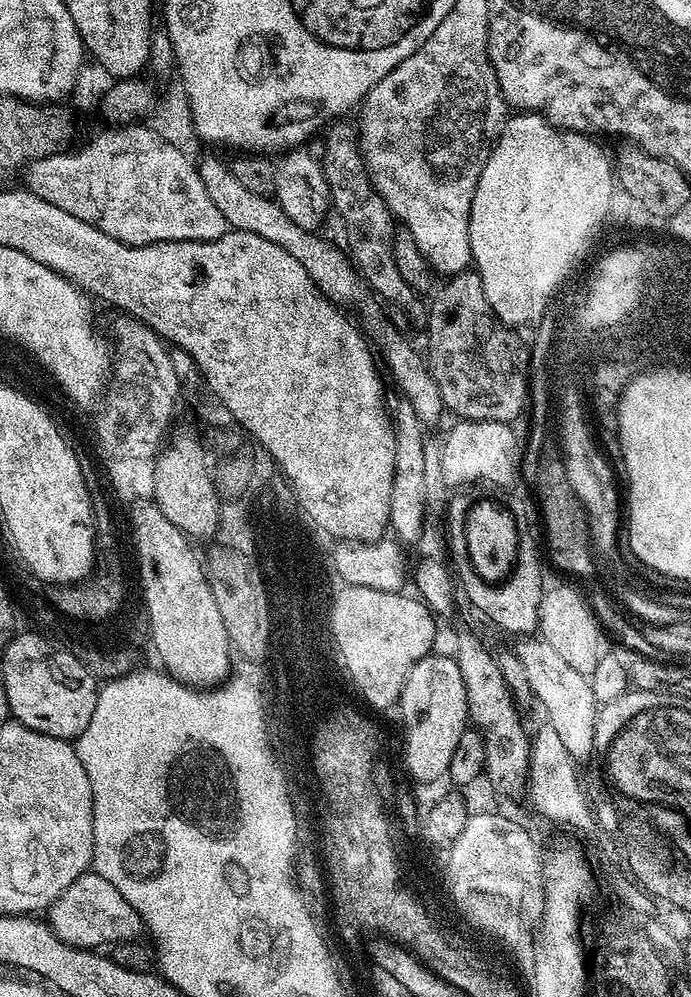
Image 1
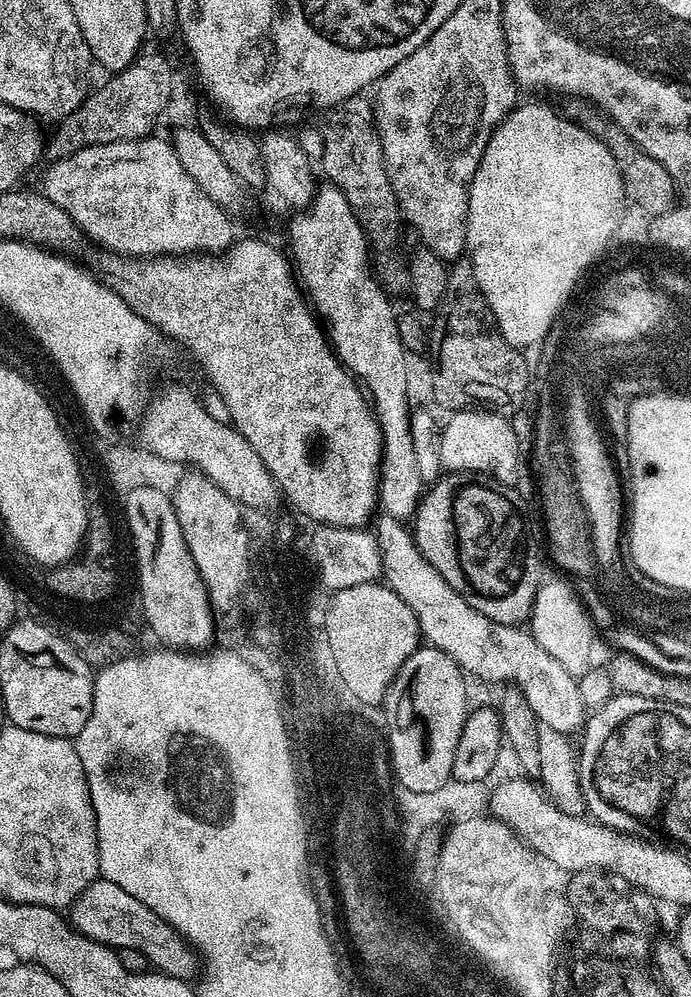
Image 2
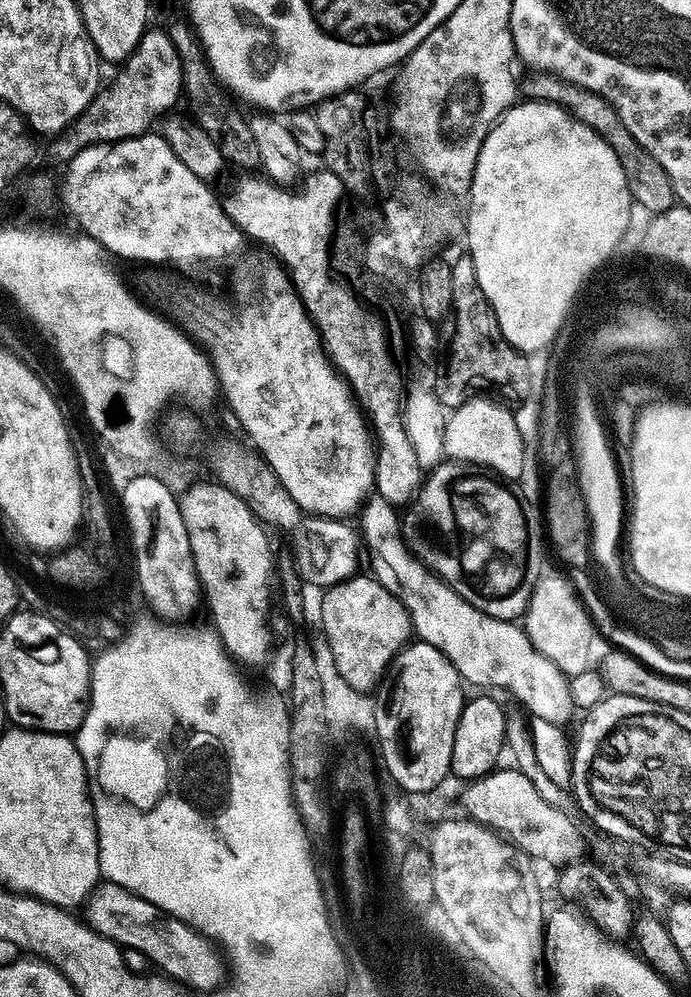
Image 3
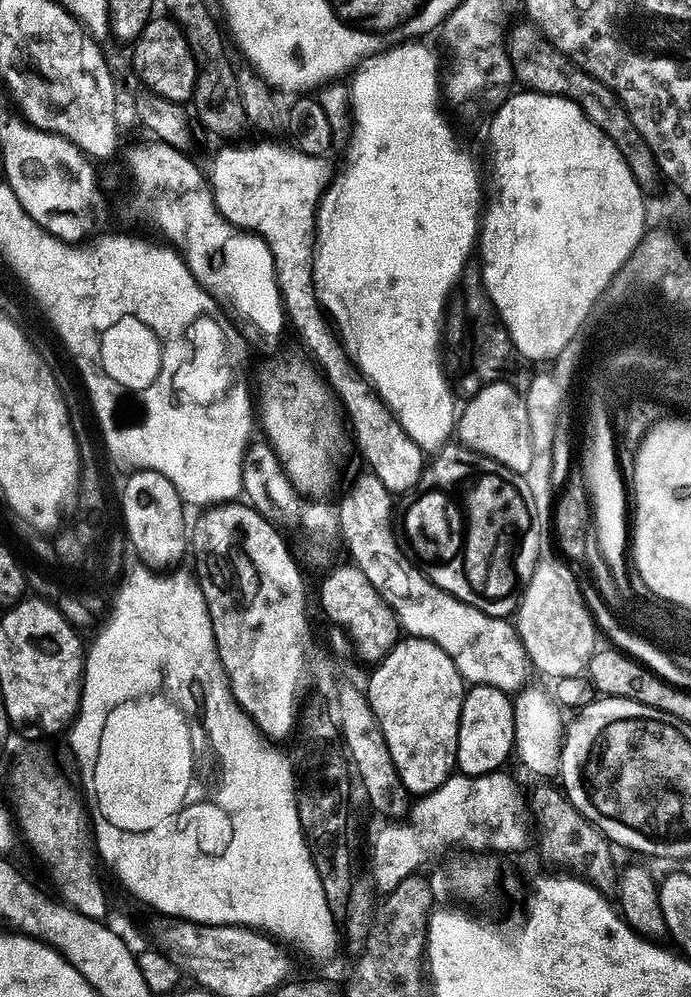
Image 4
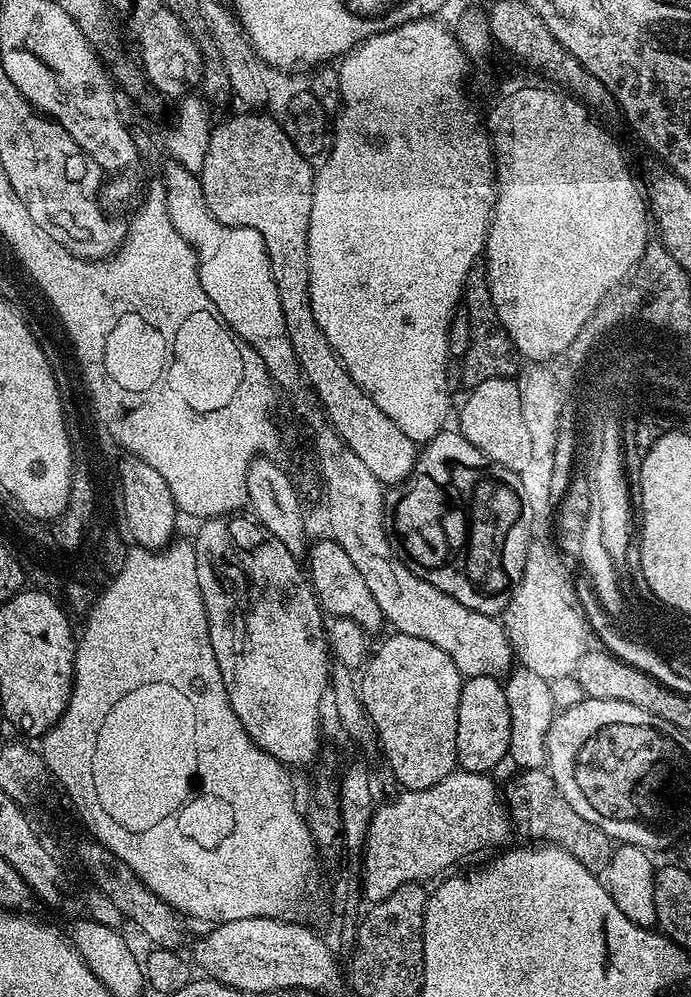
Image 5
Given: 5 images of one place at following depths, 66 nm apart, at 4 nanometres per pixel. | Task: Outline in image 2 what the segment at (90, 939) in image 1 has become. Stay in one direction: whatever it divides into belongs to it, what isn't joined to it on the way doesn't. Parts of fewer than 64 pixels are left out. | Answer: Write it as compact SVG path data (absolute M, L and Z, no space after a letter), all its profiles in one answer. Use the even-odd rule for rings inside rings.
M98 878L84 893L70 905L70 923L77 932L107 948L117 950L138 950L138 954L146 954L149 965L155 971L179 980L191 981L192 975L198 972L198 953L179 930L167 924L154 910L150 910L134 894L126 894L122 886L114 882Z

